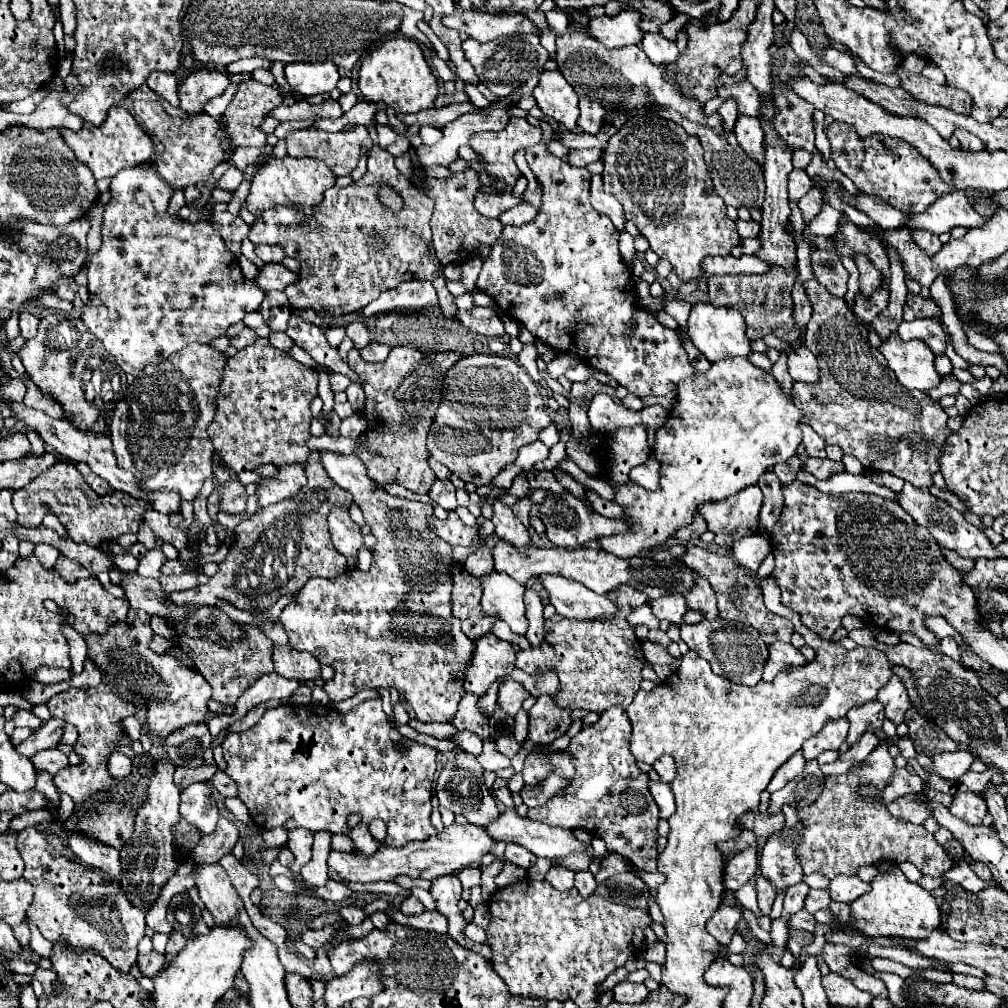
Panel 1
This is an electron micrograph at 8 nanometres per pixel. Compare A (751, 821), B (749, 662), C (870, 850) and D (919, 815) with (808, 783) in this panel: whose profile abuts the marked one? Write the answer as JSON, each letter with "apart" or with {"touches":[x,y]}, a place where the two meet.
{"A":{"touches":[774,813]},"B":"apart","C":{"touches":[817,798]},"D":"apart"}

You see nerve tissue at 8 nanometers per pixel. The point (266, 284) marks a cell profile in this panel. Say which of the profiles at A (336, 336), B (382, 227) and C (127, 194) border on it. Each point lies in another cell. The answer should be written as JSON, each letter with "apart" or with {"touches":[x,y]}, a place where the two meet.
{"A":"apart","B":{"touches":[293,283]},"C":{"touches":[259,286]}}

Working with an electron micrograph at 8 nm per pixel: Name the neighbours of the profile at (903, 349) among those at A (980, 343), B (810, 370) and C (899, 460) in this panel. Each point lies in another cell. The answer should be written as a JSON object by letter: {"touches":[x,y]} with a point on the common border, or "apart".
{"A":"apart","B":"apart","C":{"touches":[895,376]}}

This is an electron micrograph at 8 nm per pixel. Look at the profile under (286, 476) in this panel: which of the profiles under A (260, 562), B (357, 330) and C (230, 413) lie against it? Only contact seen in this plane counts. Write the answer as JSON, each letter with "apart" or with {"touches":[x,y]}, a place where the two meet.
{"A":{"touches":[293,498]},"B":"apart","C":{"touches":[292,463]}}

